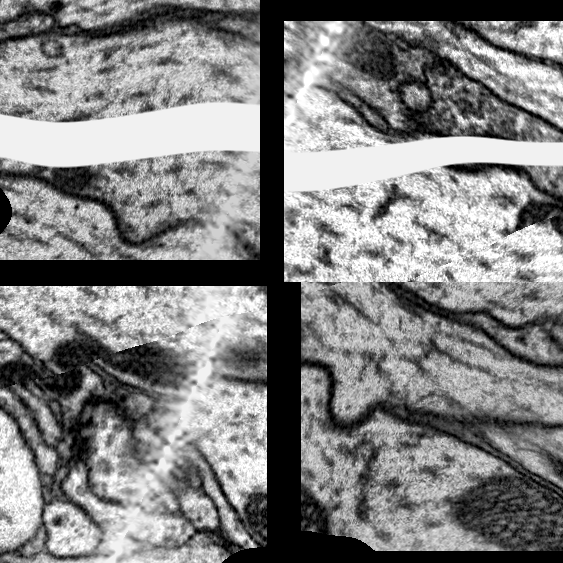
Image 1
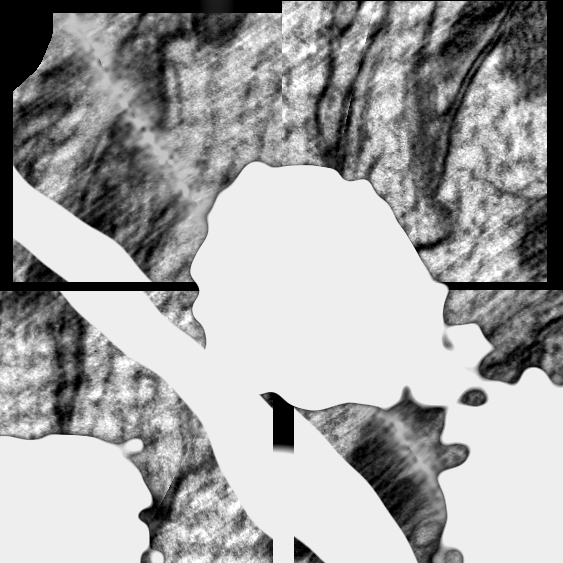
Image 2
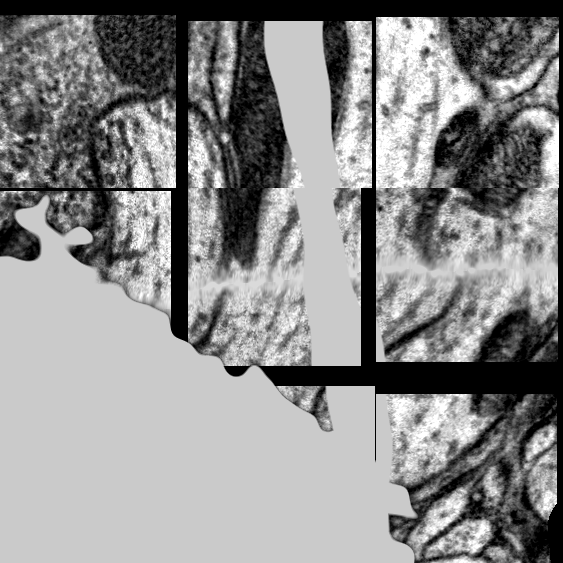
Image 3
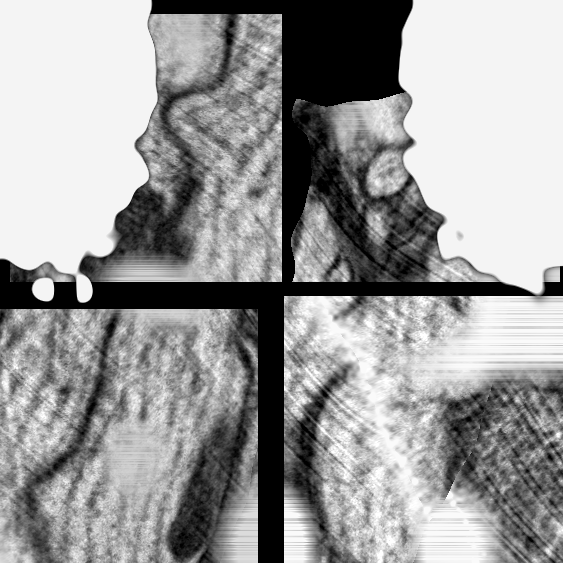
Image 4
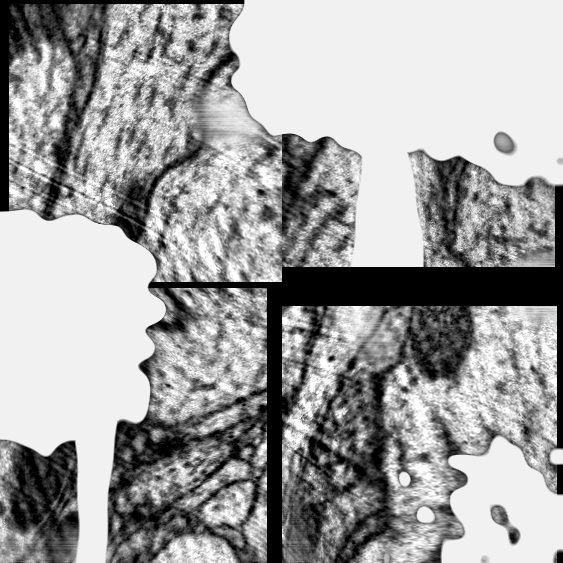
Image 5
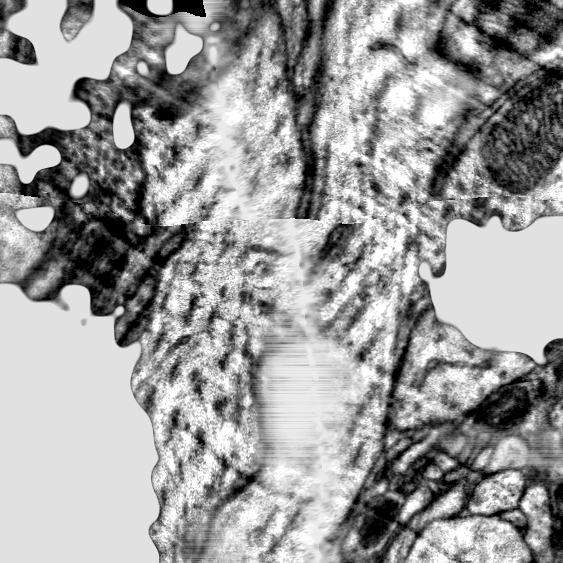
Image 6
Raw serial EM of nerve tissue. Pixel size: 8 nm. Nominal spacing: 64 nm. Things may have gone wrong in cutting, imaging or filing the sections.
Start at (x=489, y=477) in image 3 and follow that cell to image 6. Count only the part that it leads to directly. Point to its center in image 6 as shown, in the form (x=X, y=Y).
(x=511, y=452)

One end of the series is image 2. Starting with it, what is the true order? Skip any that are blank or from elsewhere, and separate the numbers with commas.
2, 5, 1, 6, 4, 3

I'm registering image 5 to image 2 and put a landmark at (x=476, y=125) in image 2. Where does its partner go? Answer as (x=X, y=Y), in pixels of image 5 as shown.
(x=480, y=179)

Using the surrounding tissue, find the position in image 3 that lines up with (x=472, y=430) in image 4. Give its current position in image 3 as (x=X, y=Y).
(x=82, y=214)

